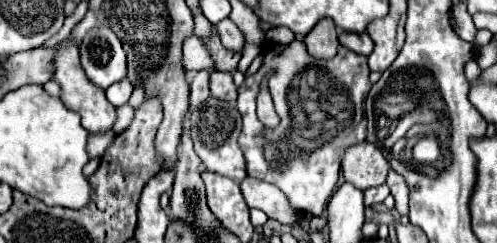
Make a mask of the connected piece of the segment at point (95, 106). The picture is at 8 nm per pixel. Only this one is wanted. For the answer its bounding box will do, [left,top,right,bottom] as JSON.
[55,42,117,134]

